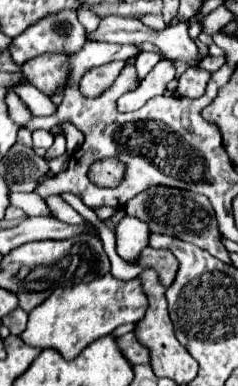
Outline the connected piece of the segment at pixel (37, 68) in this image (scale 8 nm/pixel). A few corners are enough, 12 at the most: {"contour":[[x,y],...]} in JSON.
{"contour":[[45,53],[23,65],[23,75],[53,97],[69,79],[69,55]]}

